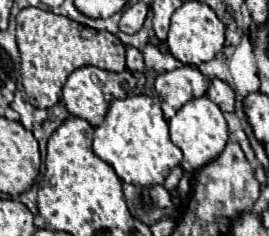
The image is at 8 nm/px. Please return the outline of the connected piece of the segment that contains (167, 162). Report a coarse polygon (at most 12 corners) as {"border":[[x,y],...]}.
{"border":[[114,99],[92,149],[122,182],[162,185],[182,161],[160,99]]}

